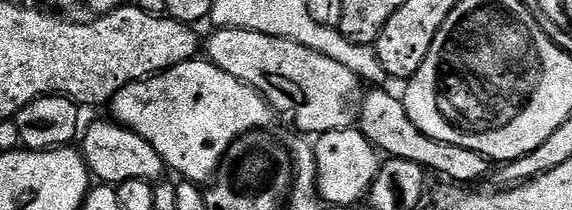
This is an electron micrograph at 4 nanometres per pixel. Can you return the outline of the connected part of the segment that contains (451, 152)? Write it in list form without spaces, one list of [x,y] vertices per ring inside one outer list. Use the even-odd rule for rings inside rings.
[[[373,89],[370,95],[361,103],[361,123],[359,129],[369,138],[369,142],[378,152],[386,156],[411,161],[415,165],[424,167],[426,172],[442,175],[442,180],[453,185],[475,185],[479,179],[491,171],[490,160],[475,153],[471,149],[463,149],[459,145],[447,145],[443,141],[435,141],[427,137],[411,121],[405,112],[405,104],[389,92],[389,89]]]

